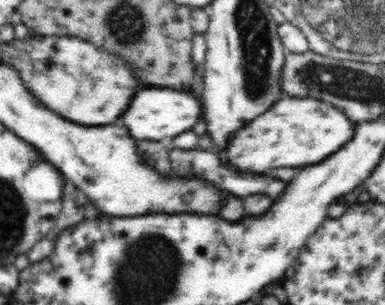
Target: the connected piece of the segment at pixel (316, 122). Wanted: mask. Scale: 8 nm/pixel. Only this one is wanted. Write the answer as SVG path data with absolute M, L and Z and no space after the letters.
M283 98L237 130L221 150L221 156L237 170L263 174L271 168L295 168L321 162L339 150L353 133L354 123L332 104L316 98Z

